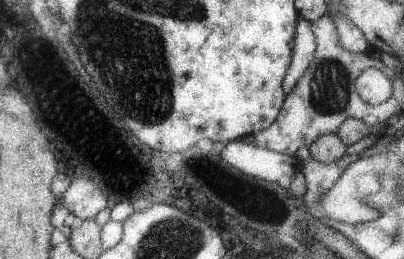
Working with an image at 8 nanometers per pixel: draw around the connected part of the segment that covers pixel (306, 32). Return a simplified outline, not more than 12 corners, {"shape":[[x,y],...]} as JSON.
{"shape":[[300,16],[294,58],[284,81],[287,95],[296,88],[316,52],[316,34]]}

